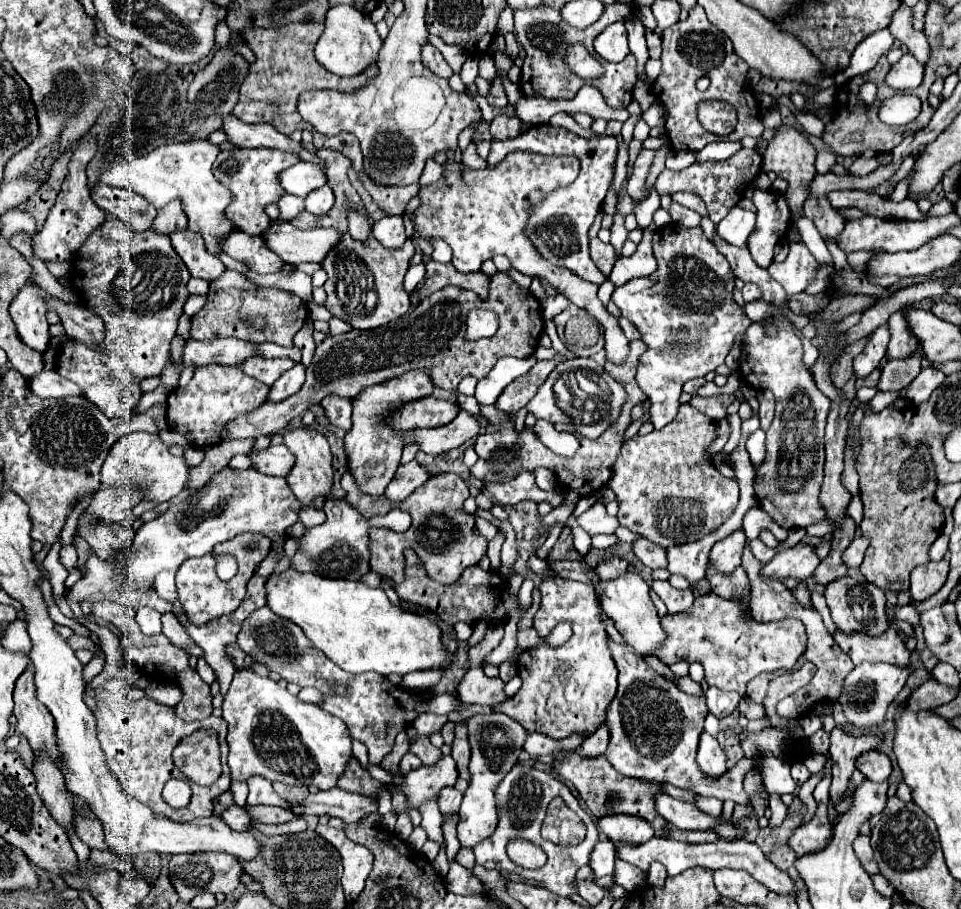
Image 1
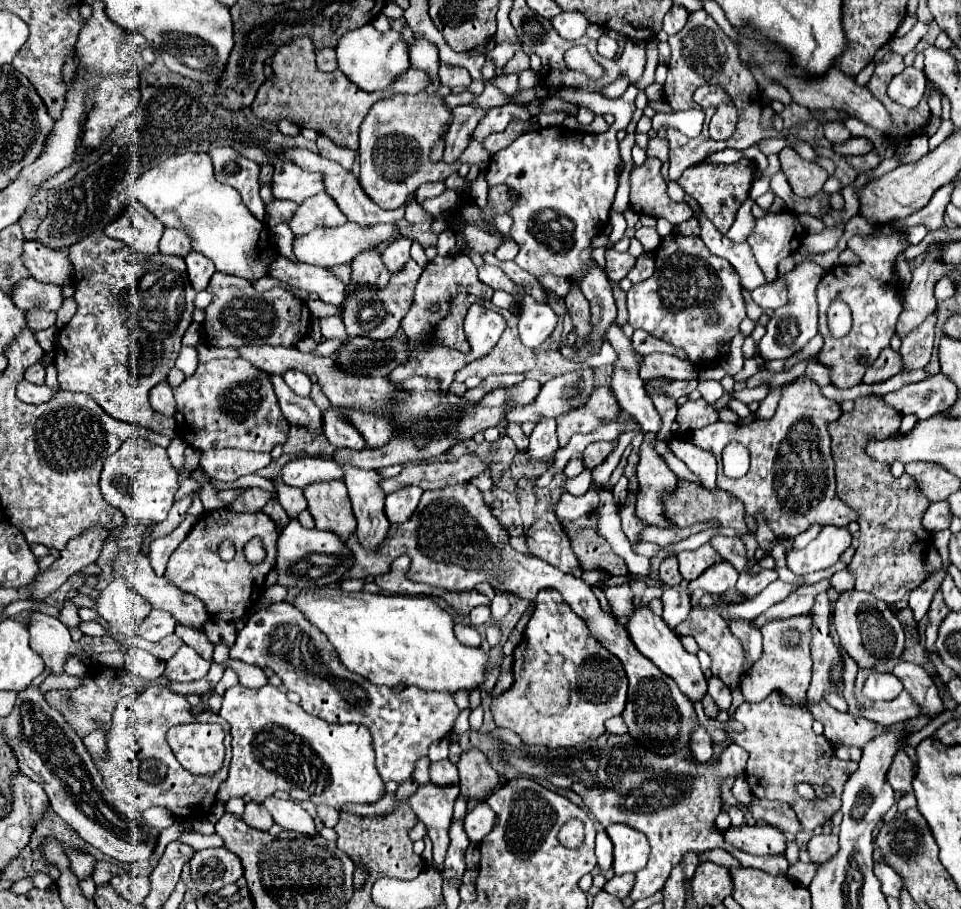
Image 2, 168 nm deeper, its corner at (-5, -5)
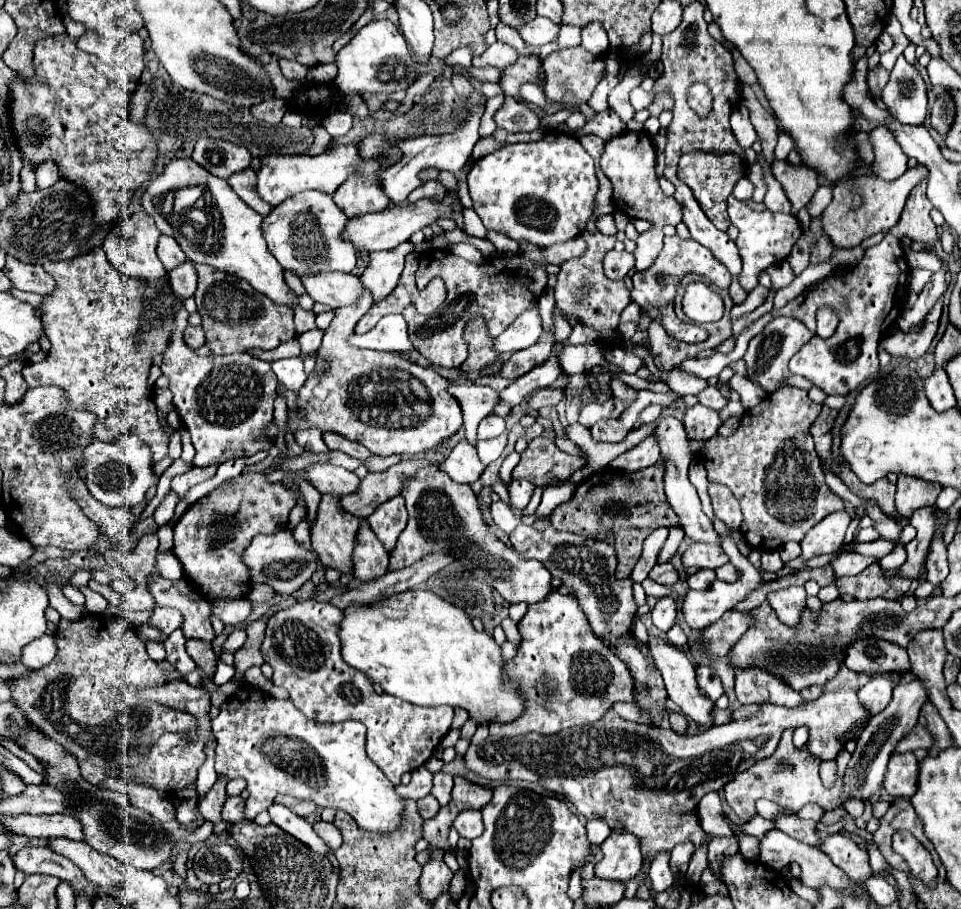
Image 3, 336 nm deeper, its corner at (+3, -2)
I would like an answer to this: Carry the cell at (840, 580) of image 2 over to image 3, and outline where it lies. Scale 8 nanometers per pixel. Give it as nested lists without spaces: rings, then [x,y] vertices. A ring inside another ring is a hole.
[[[831,582],[831,584],[827,584],[827,586],[823,586],[823,588],[819,590],[819,600],[821,600],[823,604],[833,602],[833,600],[837,600],[837,598],[839,598],[839,592],[837,592],[837,584],[835,584],[835,582]]]

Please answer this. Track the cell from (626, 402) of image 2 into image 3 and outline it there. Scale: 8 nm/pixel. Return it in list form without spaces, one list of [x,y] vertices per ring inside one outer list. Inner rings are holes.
[[[673,416],[663,418],[663,420],[657,422],[657,426],[655,426],[655,430],[653,430],[653,436],[657,438],[659,448],[661,448],[661,456],[663,456],[663,468],[665,468],[665,476],[663,476],[665,496],[667,496],[671,508],[677,512],[685,536],[691,538],[693,542],[719,544],[721,538],[719,538],[719,534],[715,532],[711,520],[705,516],[705,512],[703,512],[703,508],[701,508],[701,500],[699,500],[699,496],[697,496],[697,490],[695,490],[695,486],[693,486],[693,484],[689,482],[689,478],[687,478],[689,464],[693,462],[693,452],[691,452],[691,446],[689,446],[689,440],[687,440],[683,422],[677,420],[677,418],[673,418]]]

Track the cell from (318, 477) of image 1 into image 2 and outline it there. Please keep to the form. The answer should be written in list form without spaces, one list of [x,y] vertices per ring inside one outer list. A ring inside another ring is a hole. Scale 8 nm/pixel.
[[[343,481],[313,483],[303,489],[309,511],[315,519],[315,529],[333,531],[341,541],[347,541],[355,533],[357,521],[351,511],[351,501]]]

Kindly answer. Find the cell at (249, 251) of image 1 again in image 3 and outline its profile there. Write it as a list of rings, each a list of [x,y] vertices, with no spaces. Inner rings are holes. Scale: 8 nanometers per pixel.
[[[317,272],[301,276],[301,282],[315,302],[331,308],[353,304],[363,292],[361,280],[355,274],[345,272]]]

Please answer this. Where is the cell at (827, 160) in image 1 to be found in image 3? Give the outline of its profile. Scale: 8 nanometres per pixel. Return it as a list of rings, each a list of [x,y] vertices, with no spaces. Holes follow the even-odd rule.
[[[779,132],[779,140],[775,146],[775,158],[787,158],[787,154],[793,150],[793,138],[785,132]]]

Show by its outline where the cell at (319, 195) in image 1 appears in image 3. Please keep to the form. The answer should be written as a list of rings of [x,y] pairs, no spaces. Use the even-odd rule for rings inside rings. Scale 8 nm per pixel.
[[[305,190],[273,208],[273,212],[263,218],[263,232],[269,252],[279,260],[283,268],[297,272],[297,276],[323,270],[351,272],[357,264],[357,256],[353,246],[341,234],[345,222],[345,212],[337,208],[329,194]]]

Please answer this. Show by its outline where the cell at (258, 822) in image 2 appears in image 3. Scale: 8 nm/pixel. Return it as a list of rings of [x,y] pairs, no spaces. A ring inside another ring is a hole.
[[[241,796],[227,798],[227,802],[223,806],[223,818],[233,824],[243,822],[245,820],[245,800]]]

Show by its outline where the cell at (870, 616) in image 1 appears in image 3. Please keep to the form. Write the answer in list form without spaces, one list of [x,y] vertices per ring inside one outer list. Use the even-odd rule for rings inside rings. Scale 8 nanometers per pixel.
[[[853,640],[845,652],[845,666],[857,674],[887,674],[887,672],[905,672],[909,670],[909,658],[905,648],[889,644],[887,640]]]

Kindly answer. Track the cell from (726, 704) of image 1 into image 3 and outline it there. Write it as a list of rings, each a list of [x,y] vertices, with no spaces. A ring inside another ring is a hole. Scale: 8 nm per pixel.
[[[697,666],[697,682],[699,682],[699,688],[715,702],[719,700],[719,696],[723,694],[723,686],[721,686],[721,680],[719,676],[713,674],[713,670],[709,666]]]

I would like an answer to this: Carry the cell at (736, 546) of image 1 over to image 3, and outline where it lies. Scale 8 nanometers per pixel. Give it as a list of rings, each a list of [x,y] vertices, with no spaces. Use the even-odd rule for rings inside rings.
[[[703,568],[703,570],[697,570],[693,576],[689,576],[687,578],[687,584],[689,584],[689,588],[693,588],[693,590],[705,590],[705,588],[709,588],[709,584],[715,580],[715,570],[707,570],[707,568]]]

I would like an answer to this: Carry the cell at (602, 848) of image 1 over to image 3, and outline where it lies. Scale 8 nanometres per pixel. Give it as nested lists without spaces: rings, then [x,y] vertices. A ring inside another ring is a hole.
[[[589,820],[587,822],[587,838],[595,846],[599,846],[601,842],[605,842],[605,838],[609,836],[609,832],[611,832],[611,828],[603,820]]]

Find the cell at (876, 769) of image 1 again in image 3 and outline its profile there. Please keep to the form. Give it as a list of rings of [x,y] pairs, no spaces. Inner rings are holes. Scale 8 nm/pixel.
[[[895,752],[889,760],[887,776],[883,782],[885,790],[895,798],[911,798],[917,790],[917,758],[913,752]]]

